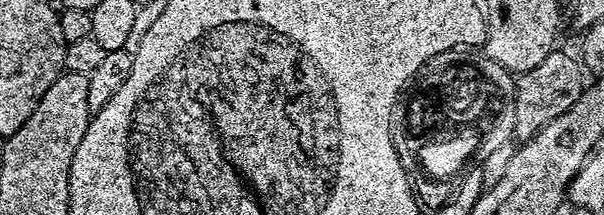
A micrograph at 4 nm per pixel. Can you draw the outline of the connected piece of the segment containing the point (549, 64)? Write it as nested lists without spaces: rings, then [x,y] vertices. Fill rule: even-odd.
[[[550,49],[549,54],[543,56],[543,60],[539,60],[539,64],[535,64],[526,74],[516,79],[513,133],[518,139],[533,137],[536,130],[565,112],[581,94],[583,70],[578,59],[557,49]]]

